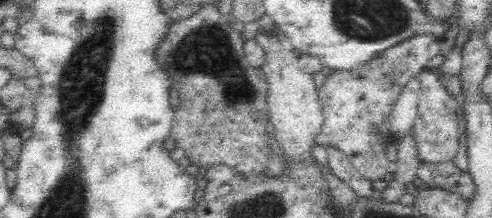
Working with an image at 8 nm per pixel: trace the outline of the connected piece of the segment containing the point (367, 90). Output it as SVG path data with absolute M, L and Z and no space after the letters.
M431 34L410 38L382 52L382 55L357 71L334 70L318 90L318 99L324 107L324 122L317 136L317 144L338 148L369 181L384 178L390 164L384 148L392 139L385 127L386 117L392 112L394 101L408 81L422 69L435 65L440 53L440 41L440 37Z

